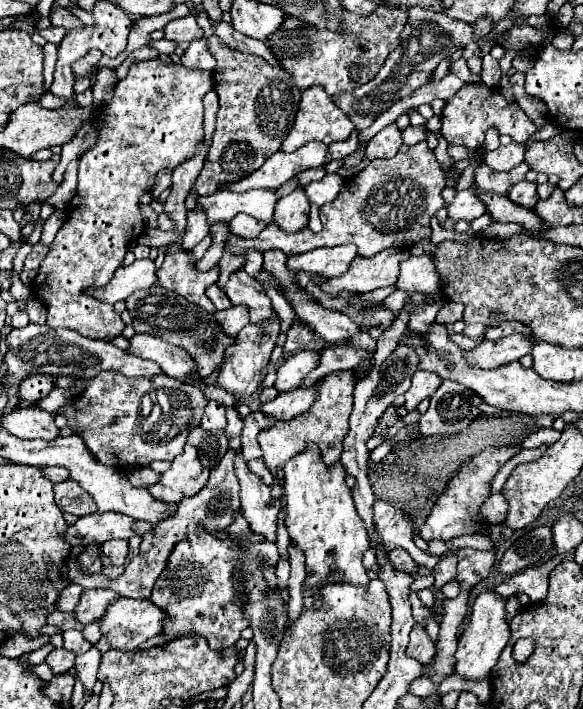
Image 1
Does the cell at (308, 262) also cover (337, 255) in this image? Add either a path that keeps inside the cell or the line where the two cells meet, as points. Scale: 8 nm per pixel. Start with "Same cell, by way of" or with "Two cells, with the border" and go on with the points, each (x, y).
Same cell, by way of (321, 257)

